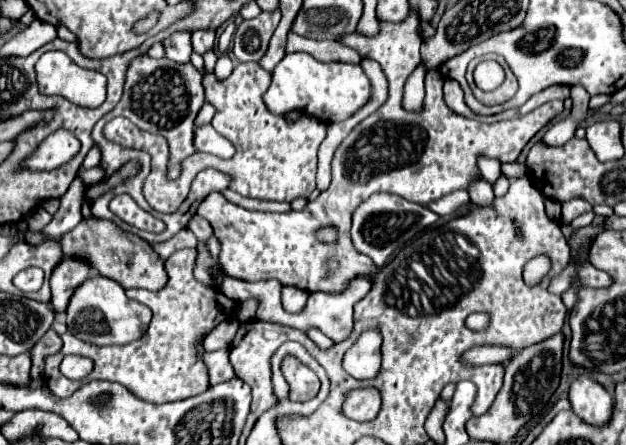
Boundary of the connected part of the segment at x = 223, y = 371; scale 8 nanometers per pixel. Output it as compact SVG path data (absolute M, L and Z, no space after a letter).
M200 342L197 346L197 352L207 367L209 385L217 385L217 383L223 383L223 381L235 377L235 371L229 363L229 349L219 349L219 351L211 353L205 351L202 342Z

